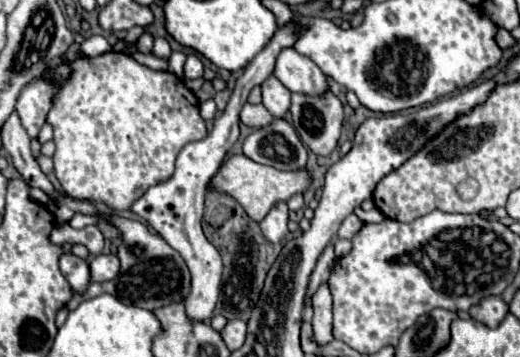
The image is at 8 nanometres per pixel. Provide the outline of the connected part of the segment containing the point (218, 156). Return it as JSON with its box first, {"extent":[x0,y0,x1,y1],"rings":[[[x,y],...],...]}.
{"extent":[131,25,297,321],"rings":[[[293,25],[279,29],[269,45],[245,67],[243,75],[237,79],[233,95],[225,107],[225,111],[215,119],[213,131],[201,139],[187,143],[183,151],[177,157],[177,169],[173,177],[165,183],[149,187],[135,203],[131,205],[131,211],[137,213],[141,219],[145,219],[173,249],[181,253],[185,259],[189,271],[191,271],[191,293],[187,297],[187,315],[191,321],[207,321],[213,315],[219,287],[221,287],[221,273],[223,273],[223,263],[219,251],[209,243],[209,239],[203,233],[203,199],[207,195],[207,187],[219,165],[223,163],[227,151],[233,147],[233,143],[239,139],[239,111],[247,103],[249,91],[255,85],[261,85],[271,73],[275,65],[275,57],[283,47],[291,47],[295,43],[295,33],[297,29]]]}

